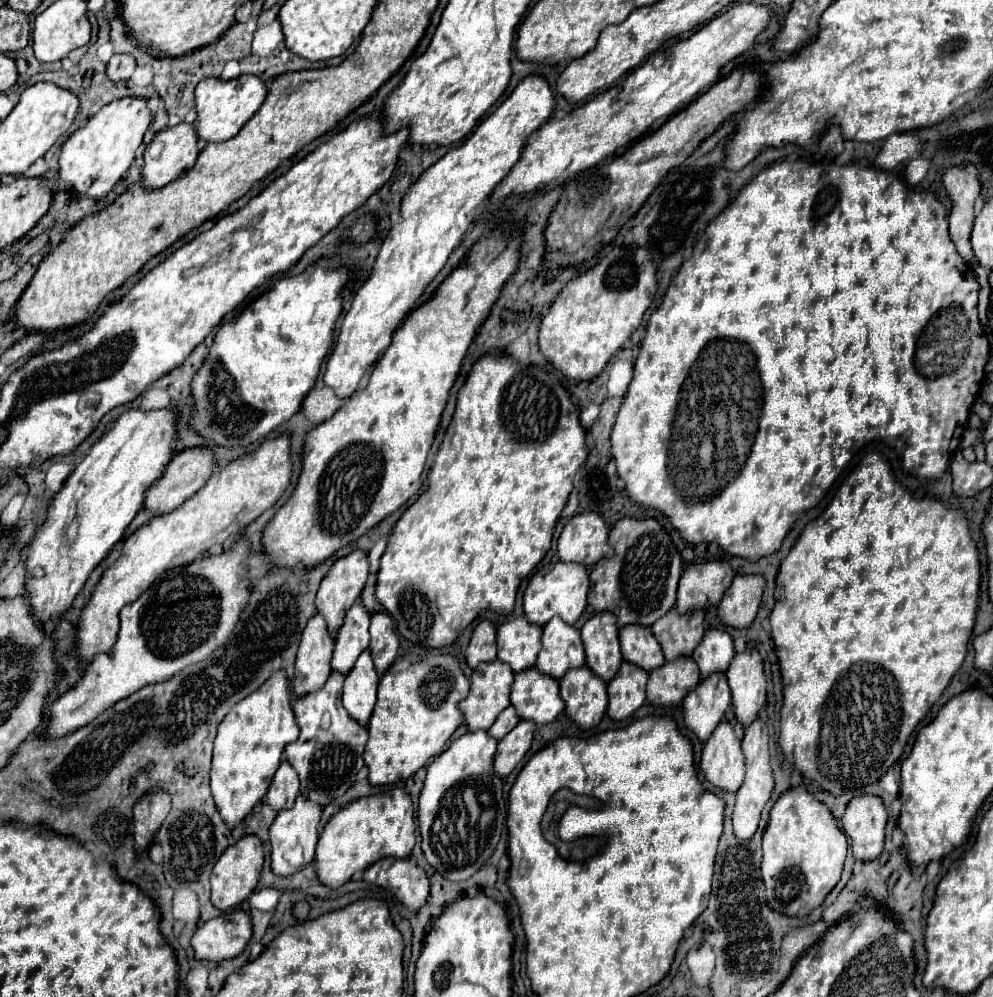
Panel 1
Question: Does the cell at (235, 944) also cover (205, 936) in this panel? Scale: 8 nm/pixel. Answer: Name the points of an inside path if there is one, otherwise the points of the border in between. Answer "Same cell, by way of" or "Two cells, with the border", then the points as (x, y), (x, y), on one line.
Same cell, by way of (233, 946)

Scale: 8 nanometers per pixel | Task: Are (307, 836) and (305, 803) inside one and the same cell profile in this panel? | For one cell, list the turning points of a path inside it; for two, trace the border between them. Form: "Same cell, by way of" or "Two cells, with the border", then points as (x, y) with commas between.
Same cell, by way of (304, 820)

